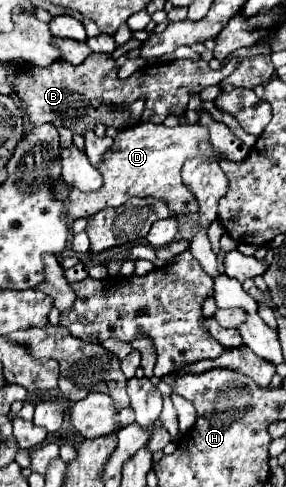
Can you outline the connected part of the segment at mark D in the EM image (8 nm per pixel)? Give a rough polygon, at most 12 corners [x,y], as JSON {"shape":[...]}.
{"shape":[[140,123],[114,137],[104,185],[68,185],[68,217],[88,219],[130,197],[174,213],[198,203],[180,177],[208,143],[202,125]]}

